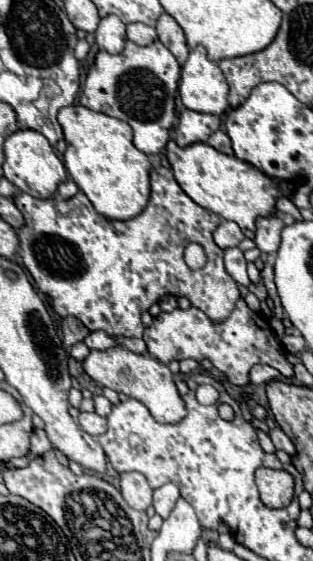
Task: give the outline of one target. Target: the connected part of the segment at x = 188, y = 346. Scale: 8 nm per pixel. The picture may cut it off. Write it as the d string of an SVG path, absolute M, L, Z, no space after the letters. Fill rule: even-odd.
M243 299L237 301L233 313L223 323L211 321L201 309L195 309L193 305L189 309L177 307L171 313L161 313L153 319L153 325L145 329L143 341L147 343L149 355L165 365L169 365L171 359L181 361L187 357L193 359L207 357L235 385L247 385L249 369L257 363L267 363L277 371L281 371L281 375L285 377L293 375L293 367L291 363L287 363L281 345L275 339L271 343L271 329L267 321L255 311L251 311Z

